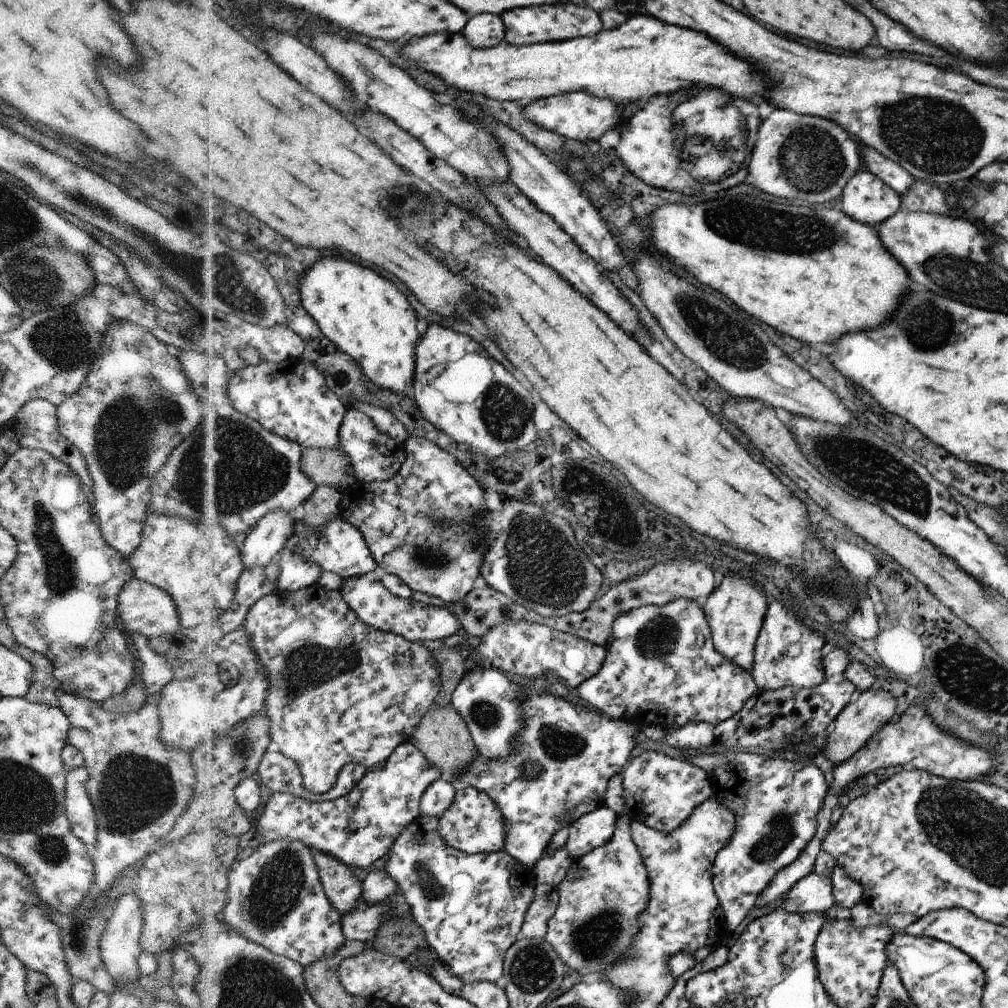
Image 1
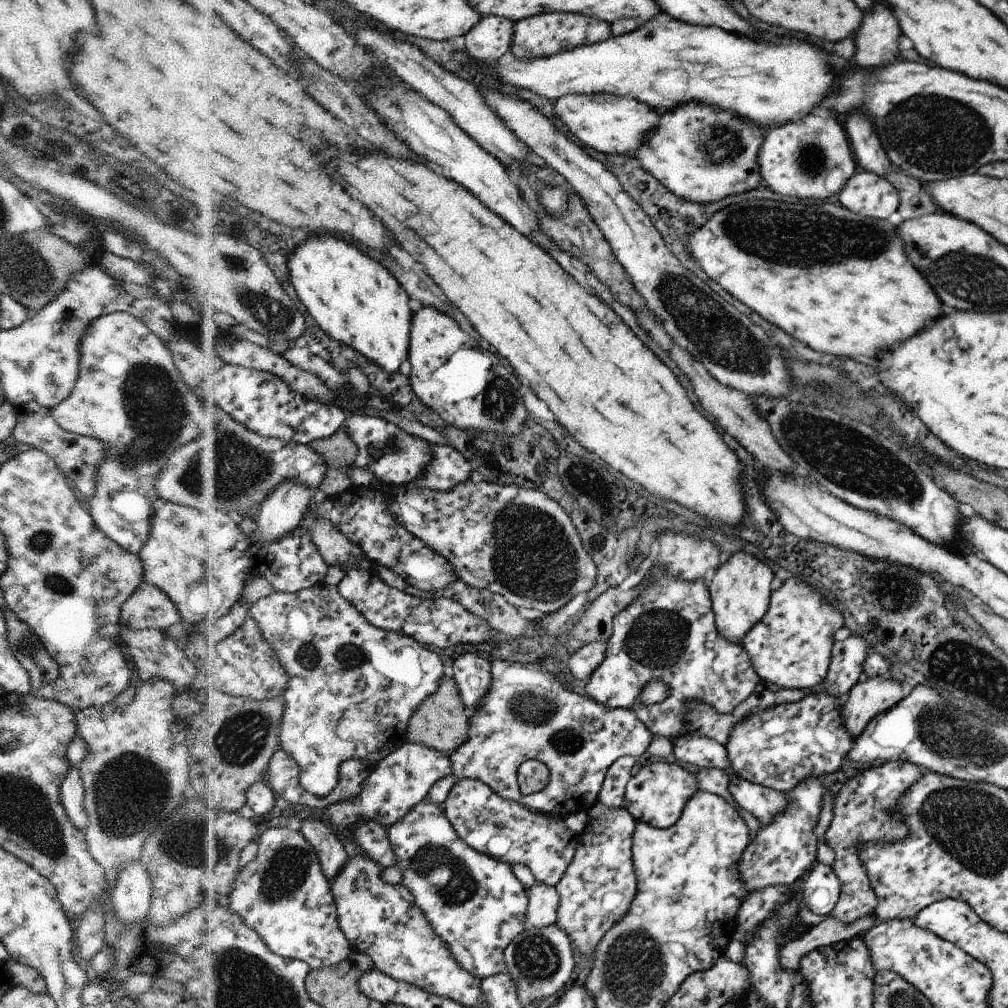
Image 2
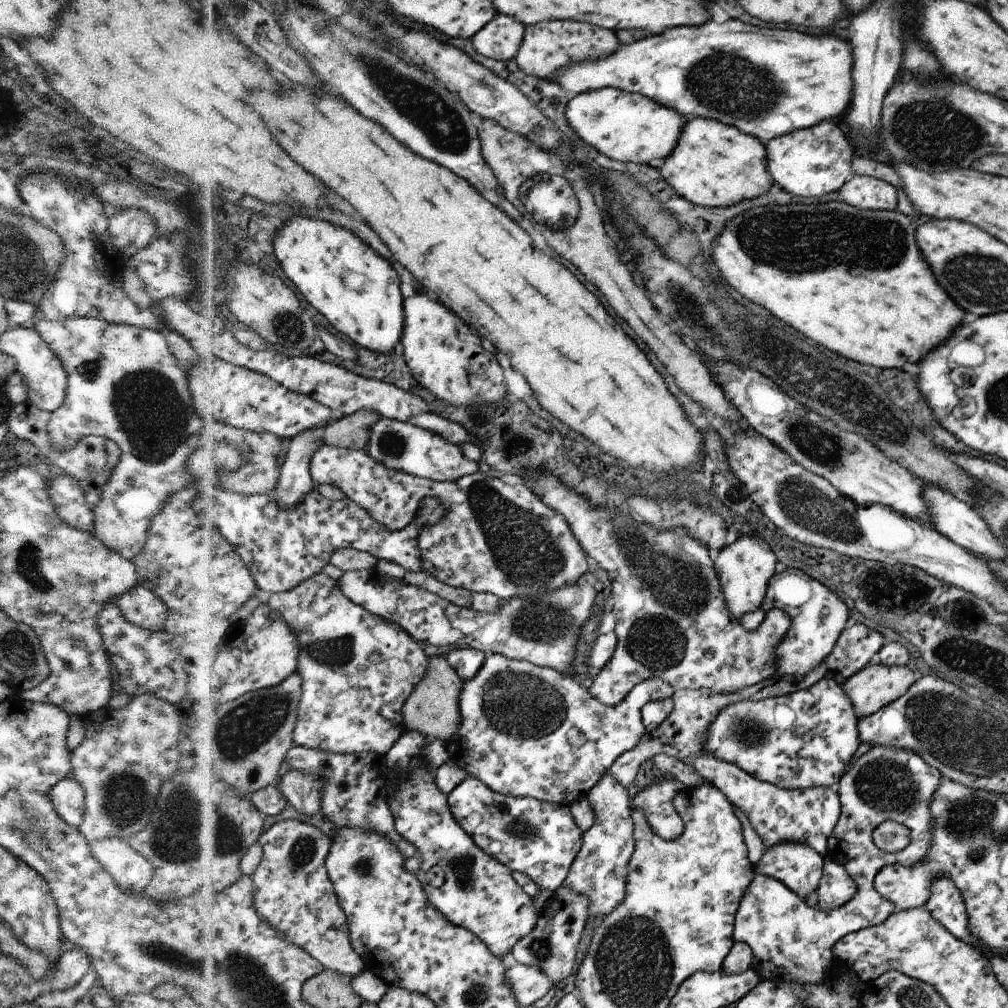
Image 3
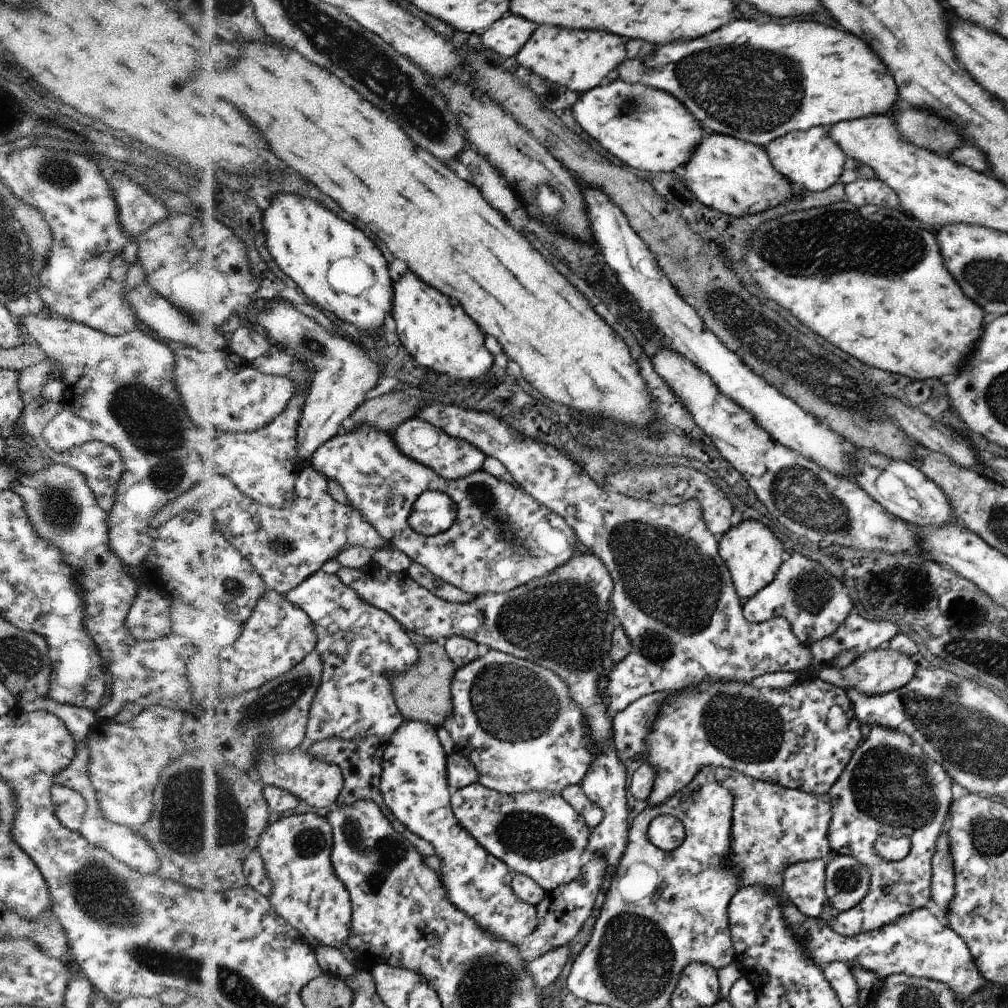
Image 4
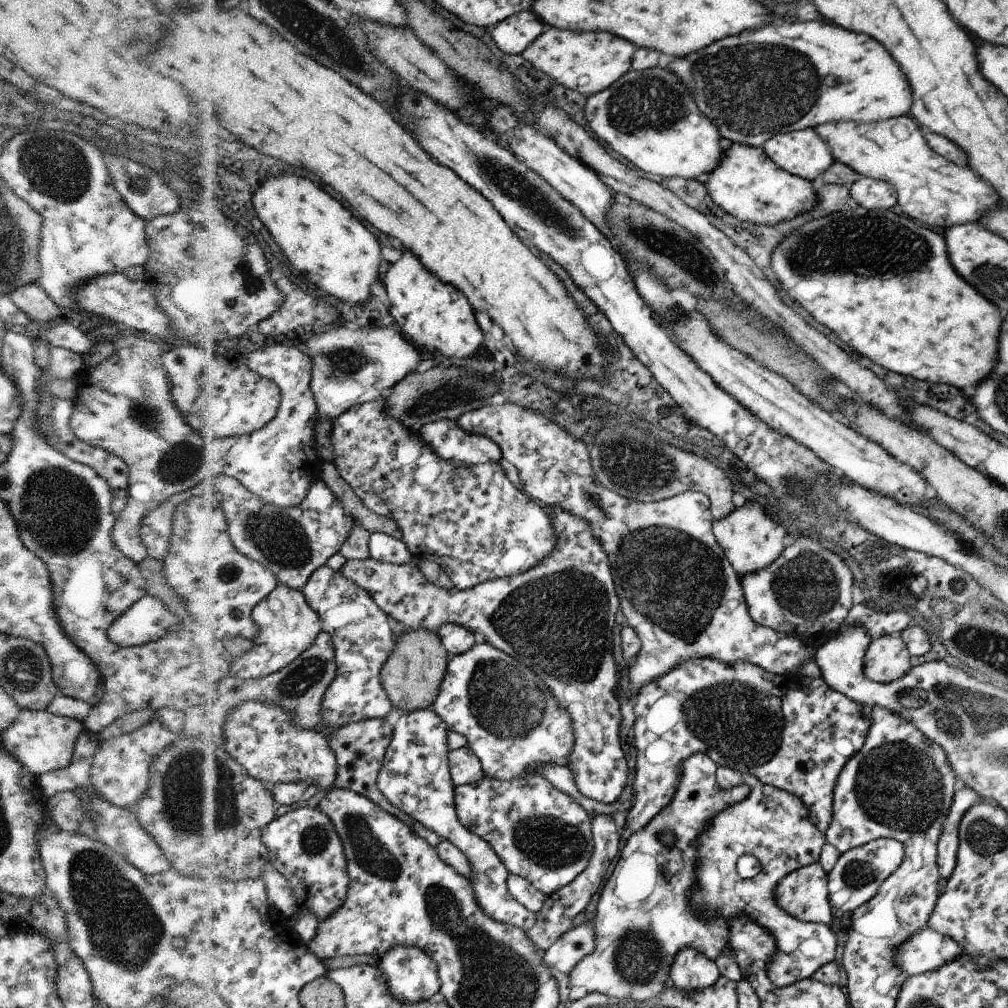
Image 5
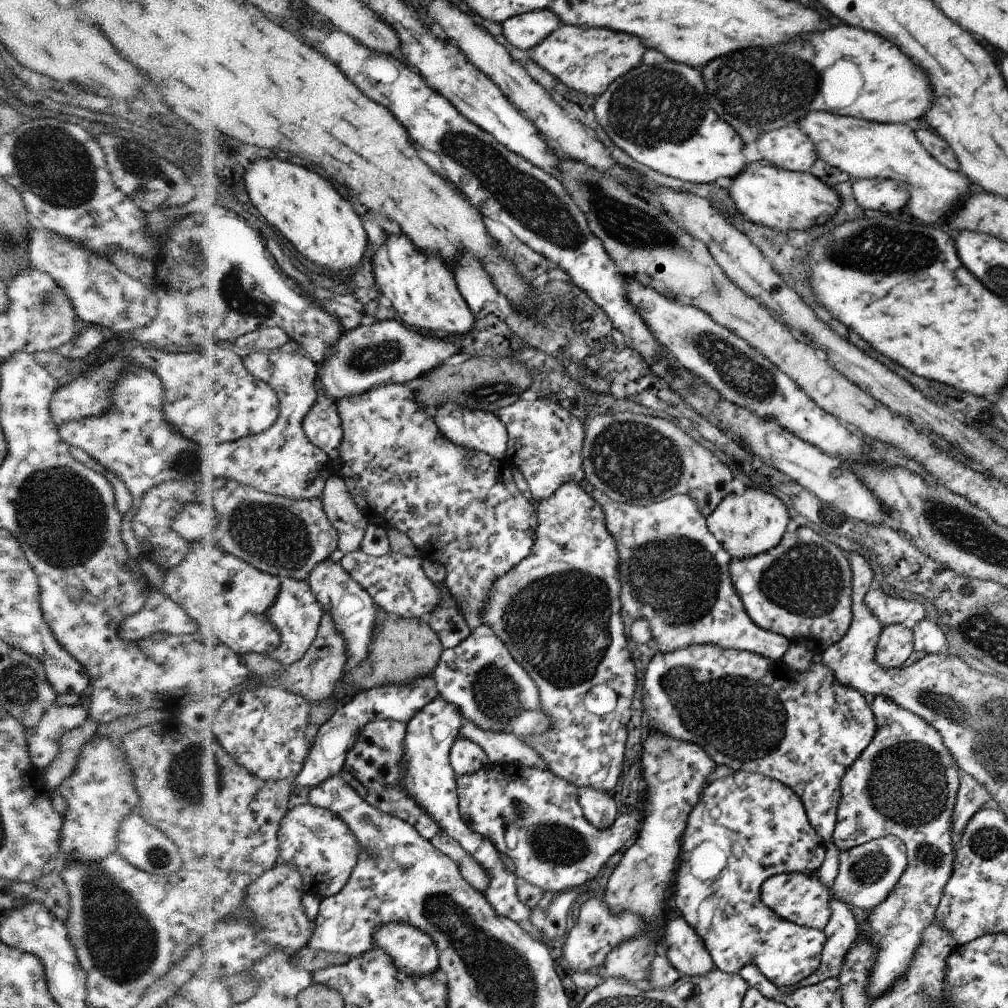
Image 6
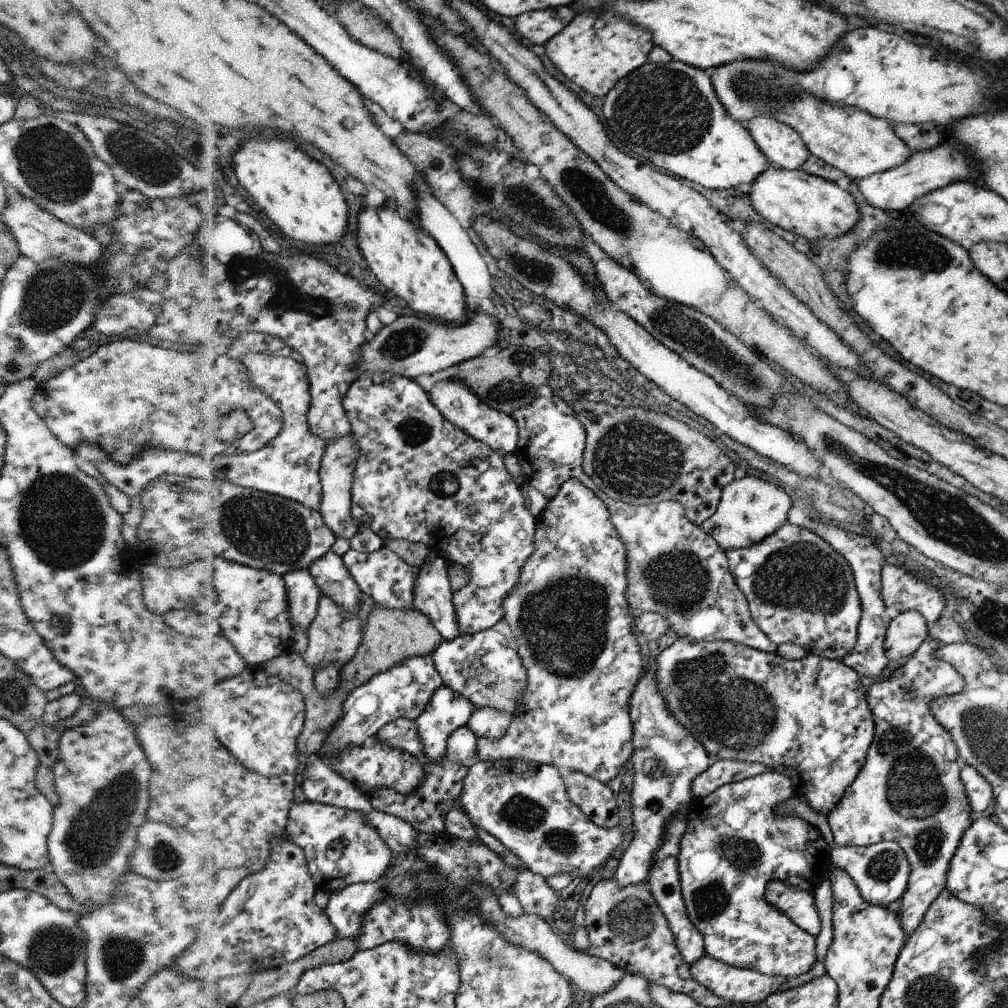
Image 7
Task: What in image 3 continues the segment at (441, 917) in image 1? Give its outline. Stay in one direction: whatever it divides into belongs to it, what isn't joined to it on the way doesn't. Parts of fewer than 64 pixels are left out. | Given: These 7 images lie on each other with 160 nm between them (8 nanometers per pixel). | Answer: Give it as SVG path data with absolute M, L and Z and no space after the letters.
M408 730L386 755L388 768L397 769L395 772L397 783L389 790L389 803L397 820L397 829L402 836L417 846L419 855L423 856L423 865L418 876L420 880L423 880L432 904L452 919L454 924L462 925L479 936L492 954L503 958L511 952L521 938L534 930L539 912L535 910L533 898L528 896L512 877L512 870L489 853L484 852L455 819L450 795L440 788L439 771L431 769L427 758L423 755L432 741L428 735L419 730Z

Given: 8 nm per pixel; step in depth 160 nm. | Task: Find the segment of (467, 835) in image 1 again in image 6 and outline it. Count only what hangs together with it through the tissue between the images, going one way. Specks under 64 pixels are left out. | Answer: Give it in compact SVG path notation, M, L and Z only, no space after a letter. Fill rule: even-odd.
M692 645L683 649L676 649L667 653L656 653L644 672L643 710L644 710L644 734L658 732L670 735L678 740L688 741L700 745L708 756L719 765L729 766L732 770L760 773L767 777L782 781L793 789L806 806L808 820L821 837L830 843L833 840L833 832L837 819L837 806L840 802L841 780L846 769L862 754L875 738L877 722L874 710L866 704L862 693L850 685L842 684L835 676L835 672L821 660L821 655L814 654L811 665L804 672L796 672L786 666L782 660L773 661L758 653L741 651L738 649L725 649L720 645ZM514 763L488 764L472 774L460 775L458 780L459 811L463 820L477 833L487 837L500 853L507 854L520 876L538 885L543 892L560 892L576 888L596 878L602 867L610 861L642 826L642 800L633 814L620 814L607 829L597 829L583 812L578 788L570 781L554 774L550 769L532 768Z

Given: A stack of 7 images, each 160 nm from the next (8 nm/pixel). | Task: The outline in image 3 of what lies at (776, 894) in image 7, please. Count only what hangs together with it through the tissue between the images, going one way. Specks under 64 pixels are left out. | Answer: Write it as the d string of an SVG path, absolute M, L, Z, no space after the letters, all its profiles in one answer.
M784 843L765 849L754 870L779 880L803 900L819 888L822 862L822 855L810 845Z

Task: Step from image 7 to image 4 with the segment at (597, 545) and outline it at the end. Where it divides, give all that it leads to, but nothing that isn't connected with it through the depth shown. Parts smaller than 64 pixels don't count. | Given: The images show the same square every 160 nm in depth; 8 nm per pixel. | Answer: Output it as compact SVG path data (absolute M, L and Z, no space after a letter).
M576 552L571 561L562 564L542 578L531 580L508 592L487 592L465 603L453 603L446 600L435 592L429 591L409 573L392 573L380 564L373 563L359 569L343 567L338 572L338 576L346 584L352 585L352 588L355 588L367 601L392 613L392 616L395 616L408 631L413 630L426 638L431 638L432 641L440 641L440 638L449 639L452 635L466 637L475 641L477 645L484 644L490 649L510 653L520 659L529 659L542 668L555 672L562 681L567 683L571 699L582 709L586 717L588 733L590 733L592 744L595 745L593 752L596 750L590 770L579 783L584 794L604 811L604 818L596 828L591 829L585 857L592 854L602 855L607 860L607 870L614 871L627 848L628 806L626 802L629 802L629 790L626 790L628 772L624 764L620 762L620 756L615 747L614 718L606 712L606 706L598 694L598 680L602 676L602 650L598 644L602 644L604 632L592 630L592 628L602 628L608 616L608 600L612 596L613 580L606 565L592 553Z

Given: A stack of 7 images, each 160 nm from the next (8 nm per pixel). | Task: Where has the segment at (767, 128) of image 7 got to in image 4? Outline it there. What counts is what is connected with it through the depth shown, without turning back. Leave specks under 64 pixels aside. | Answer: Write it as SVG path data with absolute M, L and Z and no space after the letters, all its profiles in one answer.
M823 126L812 127L807 131L789 132L768 143L766 149L774 168L791 181L795 190L800 190L800 194L806 191L823 191L835 185L847 162L847 155L840 145L828 136L828 130Z

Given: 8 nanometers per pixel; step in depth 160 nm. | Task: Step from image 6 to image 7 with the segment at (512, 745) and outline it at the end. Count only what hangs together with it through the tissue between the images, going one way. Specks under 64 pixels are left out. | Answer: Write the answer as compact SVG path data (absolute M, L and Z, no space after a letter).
M480 707L468 719L467 725L477 737L500 738L511 723L511 716L492 707Z

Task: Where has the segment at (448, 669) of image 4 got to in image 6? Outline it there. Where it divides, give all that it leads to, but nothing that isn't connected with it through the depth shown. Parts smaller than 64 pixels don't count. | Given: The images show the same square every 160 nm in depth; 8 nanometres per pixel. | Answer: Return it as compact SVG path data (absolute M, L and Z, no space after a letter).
M389 616L384 621L383 628L375 634L368 658L345 675L337 684L332 697L318 704L312 702L311 724L322 726L328 722L350 698L349 693L355 689L370 690L382 685L405 685L413 683L418 677L434 674L446 649L447 646L428 619Z

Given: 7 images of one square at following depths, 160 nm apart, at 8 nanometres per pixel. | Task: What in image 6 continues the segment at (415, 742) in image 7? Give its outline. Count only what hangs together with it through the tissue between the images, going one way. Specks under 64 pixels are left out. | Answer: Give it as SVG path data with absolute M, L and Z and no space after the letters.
M377 720L365 728L359 743L350 751L342 776L366 799L384 812L414 823L419 831L432 840L443 828L442 825L403 787L402 767L406 754L405 742L409 726L400 721Z

